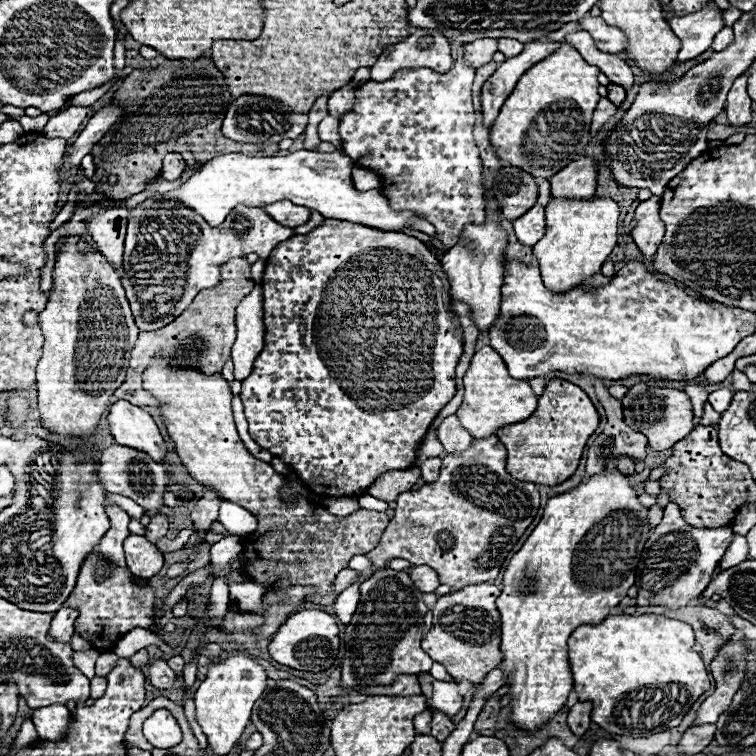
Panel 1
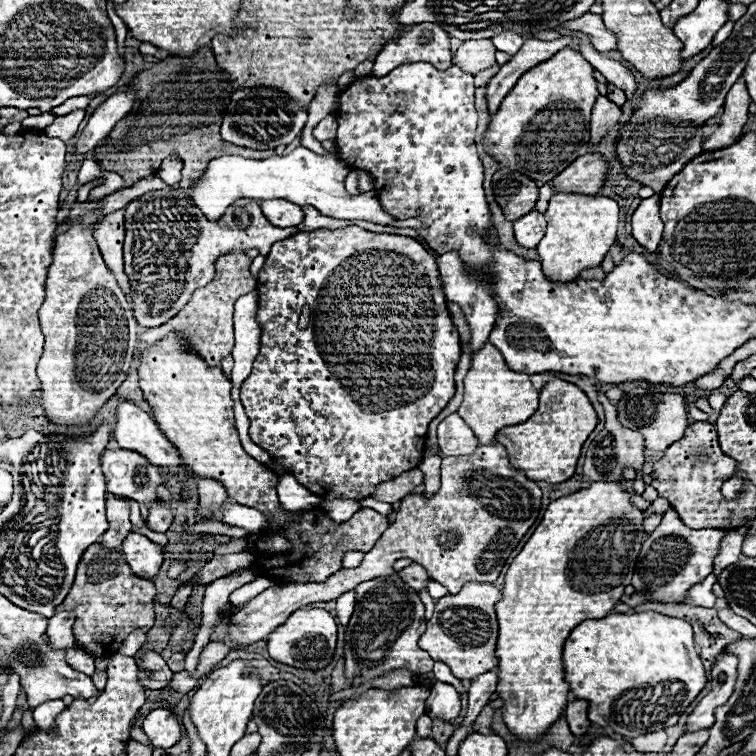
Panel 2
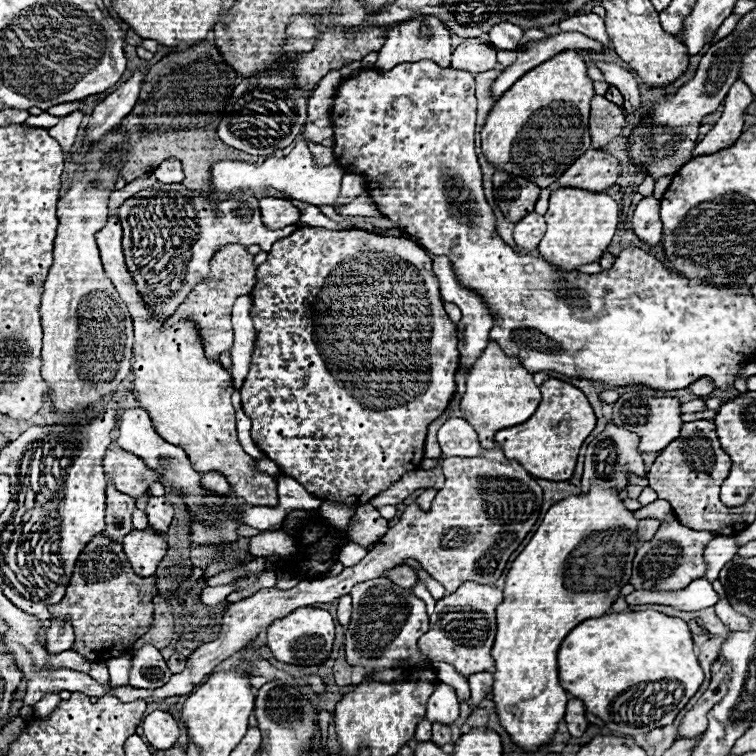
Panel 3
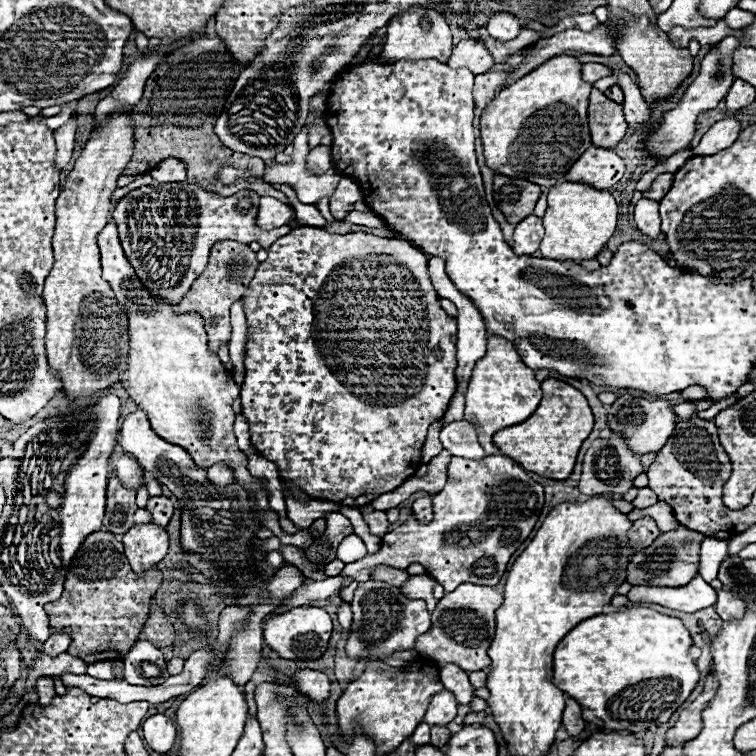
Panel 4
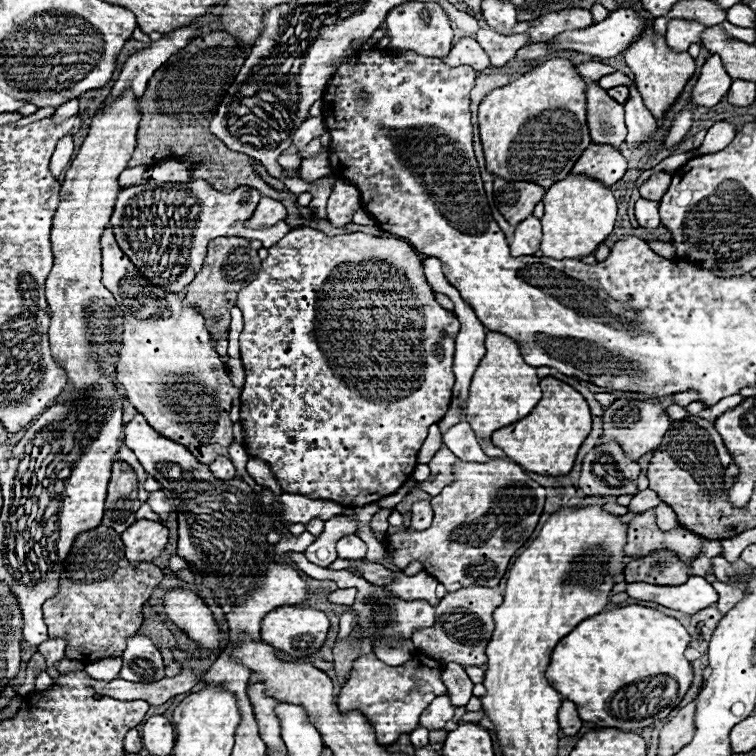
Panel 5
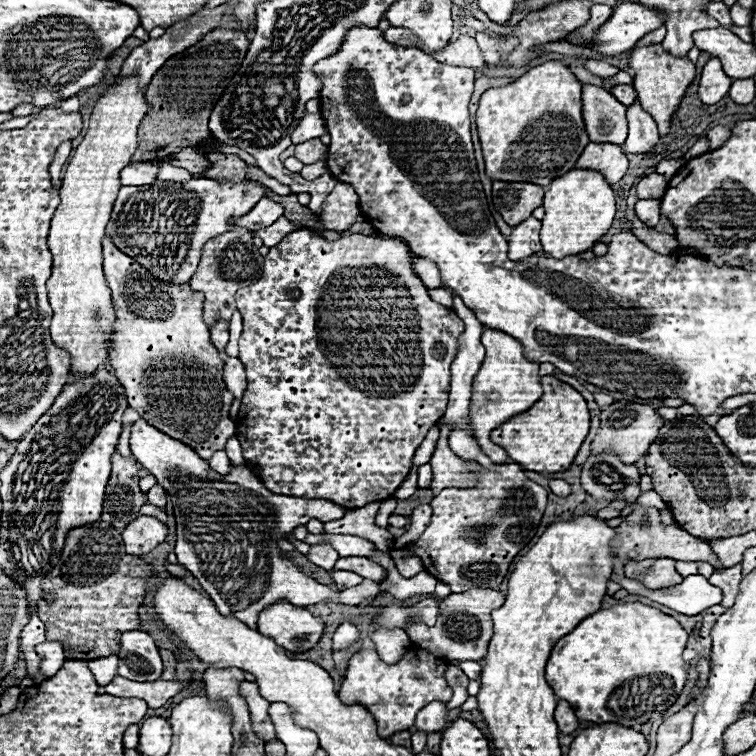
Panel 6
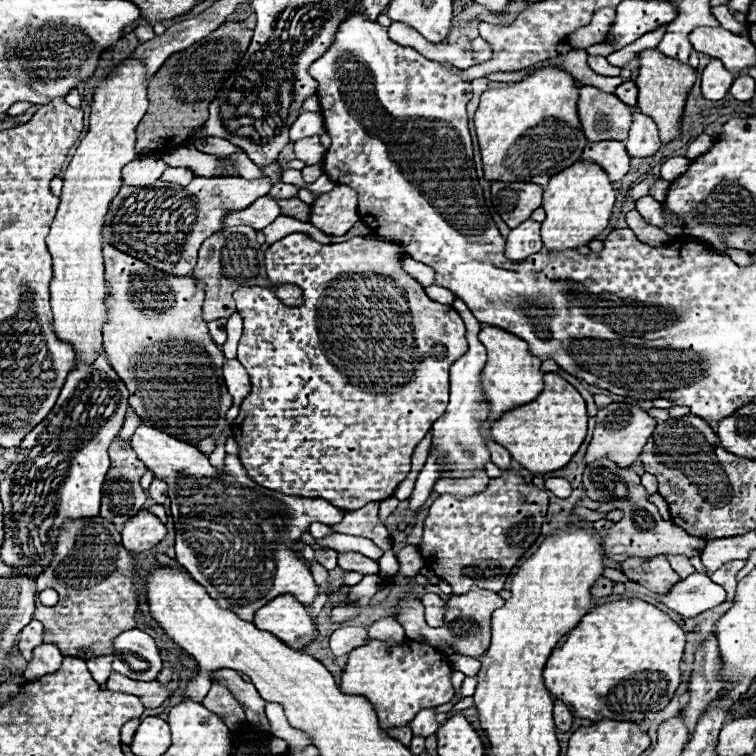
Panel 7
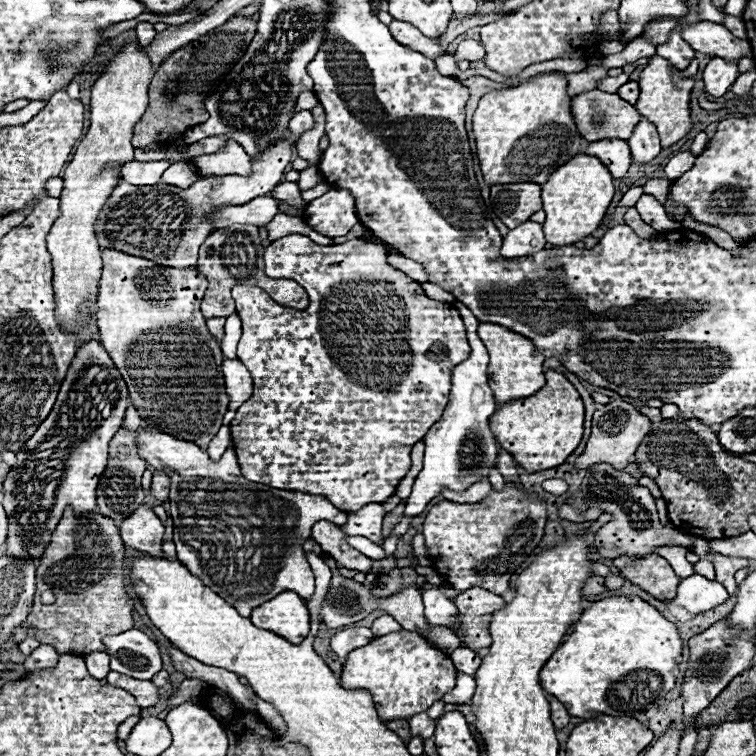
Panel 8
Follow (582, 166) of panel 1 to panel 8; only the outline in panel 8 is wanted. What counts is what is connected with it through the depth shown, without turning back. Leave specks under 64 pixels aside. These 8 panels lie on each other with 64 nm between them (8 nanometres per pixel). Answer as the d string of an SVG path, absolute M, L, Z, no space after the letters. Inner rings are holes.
M618 138L592 142L586 148L586 154L592 154L592 156L600 158L602 164L608 166L608 170L610 170L610 174L614 178L622 178L628 172L630 164L632 164L628 142L626 140L618 140Z

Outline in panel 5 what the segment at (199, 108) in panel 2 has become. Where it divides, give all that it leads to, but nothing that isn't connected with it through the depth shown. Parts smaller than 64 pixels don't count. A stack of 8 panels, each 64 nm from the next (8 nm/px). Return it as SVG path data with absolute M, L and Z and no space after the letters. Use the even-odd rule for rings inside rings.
M206 32L194 38L182 52L170 56L166 64L150 78L150 84L140 98L142 120L138 128L138 146L130 158L132 166L152 166L168 158L180 158L186 154L196 156L200 166L190 170L192 178L210 180L218 190L230 192L230 188L252 186L264 196L282 202L282 192L270 188L254 170L252 160L246 154L228 150L210 130L208 124L216 106L222 102L226 88L244 64L246 50L238 44L236 36L226 32Z

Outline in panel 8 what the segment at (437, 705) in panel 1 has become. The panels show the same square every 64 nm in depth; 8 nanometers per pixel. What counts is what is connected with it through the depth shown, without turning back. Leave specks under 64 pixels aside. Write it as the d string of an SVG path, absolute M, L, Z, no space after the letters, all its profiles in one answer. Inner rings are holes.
M420 712L410 718L410 738L426 740L434 734L434 720L428 718L426 712Z

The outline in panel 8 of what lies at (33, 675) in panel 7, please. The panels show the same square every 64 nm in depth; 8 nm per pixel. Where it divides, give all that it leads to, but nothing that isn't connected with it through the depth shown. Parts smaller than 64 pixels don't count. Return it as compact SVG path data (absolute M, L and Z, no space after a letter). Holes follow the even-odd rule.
M40 644L24 662L26 672L34 672L34 670L44 670L44 668L54 668L58 664L58 654L54 652L54 648L50 648L48 644Z

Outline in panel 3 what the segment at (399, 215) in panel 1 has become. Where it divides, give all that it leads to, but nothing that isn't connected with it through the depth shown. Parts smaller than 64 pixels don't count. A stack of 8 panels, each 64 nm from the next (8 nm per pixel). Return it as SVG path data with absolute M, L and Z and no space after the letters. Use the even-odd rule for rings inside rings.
M298 134L294 150L286 158L270 156L270 158L266 158L266 162L262 166L254 166L248 162L236 162L236 160L222 160L222 162L214 164L214 168L212 168L212 182L214 182L214 196L216 196L214 200L224 200L226 194L230 196L234 188L250 192L254 196L258 194L262 198L262 196L266 196L264 188L270 186L270 188L280 190L286 198L290 196L290 198L296 198L300 202L314 204L314 206L322 206L322 204L334 206L338 192L340 192L342 176L344 176L344 172L336 164L316 166L312 162L312 154L308 152L308 146L306 146L306 140L302 134ZM366 192L362 196L358 196L358 200L346 204L340 214L344 214L344 216L382 216Z

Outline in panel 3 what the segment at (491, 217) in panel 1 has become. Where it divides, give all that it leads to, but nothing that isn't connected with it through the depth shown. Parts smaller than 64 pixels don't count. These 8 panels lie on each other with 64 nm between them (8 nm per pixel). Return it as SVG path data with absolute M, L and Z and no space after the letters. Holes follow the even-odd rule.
M436 256L432 260L432 272L434 276L438 278L438 284L440 284L440 294L442 294L442 300L450 300L452 304L456 304L462 312L462 320L458 322L458 350L460 350L460 366L464 372L470 372L472 364L476 362L476 358L484 352L484 348L488 346L488 332L492 328L492 318L488 314L488 308L484 306L484 302L470 290L466 290L464 286L460 286L456 282L456 276L452 272L452 266L450 266L450 260L446 256Z

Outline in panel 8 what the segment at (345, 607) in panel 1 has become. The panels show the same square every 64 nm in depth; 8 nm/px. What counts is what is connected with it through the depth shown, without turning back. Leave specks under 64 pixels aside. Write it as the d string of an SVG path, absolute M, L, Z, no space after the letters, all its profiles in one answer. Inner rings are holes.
M350 628L350 630L342 630L332 638L332 648L338 656L348 656L348 652L352 652L354 648L360 648L364 644L368 644L372 640L372 630L370 628Z

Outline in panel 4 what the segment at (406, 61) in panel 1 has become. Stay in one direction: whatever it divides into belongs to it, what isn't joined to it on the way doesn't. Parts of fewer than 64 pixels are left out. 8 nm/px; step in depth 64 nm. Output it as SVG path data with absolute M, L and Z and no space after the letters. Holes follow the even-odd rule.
M414 6L388 22L388 34L386 44L380 54L384 62L396 62L396 60L420 60L420 58L436 58L440 62L446 62L452 52L452 32L446 24L444 16L434 8L422 8Z

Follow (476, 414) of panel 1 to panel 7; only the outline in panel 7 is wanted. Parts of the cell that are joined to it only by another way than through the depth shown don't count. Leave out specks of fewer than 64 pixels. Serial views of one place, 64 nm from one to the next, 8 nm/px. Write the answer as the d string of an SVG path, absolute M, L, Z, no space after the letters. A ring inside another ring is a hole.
M486 324L480 330L480 342L488 350L488 362L482 372L482 386L484 386L486 398L490 402L490 416L488 416L486 424L482 426L484 436L486 436L490 424L498 416L502 416L510 408L516 408L516 406L522 406L522 404L528 404L530 400L534 400L542 392L544 382L542 382L542 370L540 370L542 362L530 354L528 344L522 338L518 338L510 332L504 332L502 328ZM486 440L488 442L488 448L490 448L490 454L492 454L492 462L500 468L500 470L510 470L512 466L510 466L510 462L512 462L512 458L510 458L510 452L506 450L506 448L502 448L502 446L496 446L496 442L492 442L492 440Z

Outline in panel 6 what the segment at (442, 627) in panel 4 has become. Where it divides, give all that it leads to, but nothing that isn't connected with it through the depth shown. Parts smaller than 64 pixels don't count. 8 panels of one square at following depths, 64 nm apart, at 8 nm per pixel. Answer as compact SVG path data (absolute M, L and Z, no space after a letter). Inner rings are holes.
M470 588L462 594L450 594L448 598L442 600L442 610L440 610L436 626L427 626L422 622L410 622L406 626L406 632L416 646L430 650L438 658L480 662L486 656L488 642L492 638L490 612L500 608L502 604L504 604L504 596L498 590Z

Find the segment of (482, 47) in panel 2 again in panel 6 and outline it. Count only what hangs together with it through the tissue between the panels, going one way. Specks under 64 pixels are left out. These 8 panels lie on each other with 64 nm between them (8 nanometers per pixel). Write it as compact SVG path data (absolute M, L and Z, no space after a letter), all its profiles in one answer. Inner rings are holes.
M462 34L456 42L450 42L444 50L432 52L434 60L442 64L454 64L454 66L468 66L468 68L480 68L484 66L484 58L476 46L476 40Z

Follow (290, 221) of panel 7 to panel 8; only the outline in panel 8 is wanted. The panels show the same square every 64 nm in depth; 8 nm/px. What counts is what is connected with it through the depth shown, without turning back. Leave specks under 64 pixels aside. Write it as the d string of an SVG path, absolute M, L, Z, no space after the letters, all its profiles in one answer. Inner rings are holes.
M276 214L274 220L268 224L268 236L270 240L277 240L286 236L286 234L302 234L308 236L320 244L320 246L330 246L334 244L332 238L326 238L318 232L314 232L305 220L298 218L298 216L290 216L290 214Z

